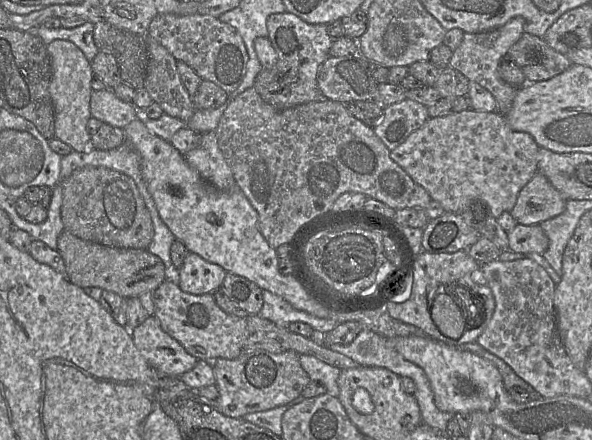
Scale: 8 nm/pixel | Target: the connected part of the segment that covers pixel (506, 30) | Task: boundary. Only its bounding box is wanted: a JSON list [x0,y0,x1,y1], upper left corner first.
[449,16,525,115]

